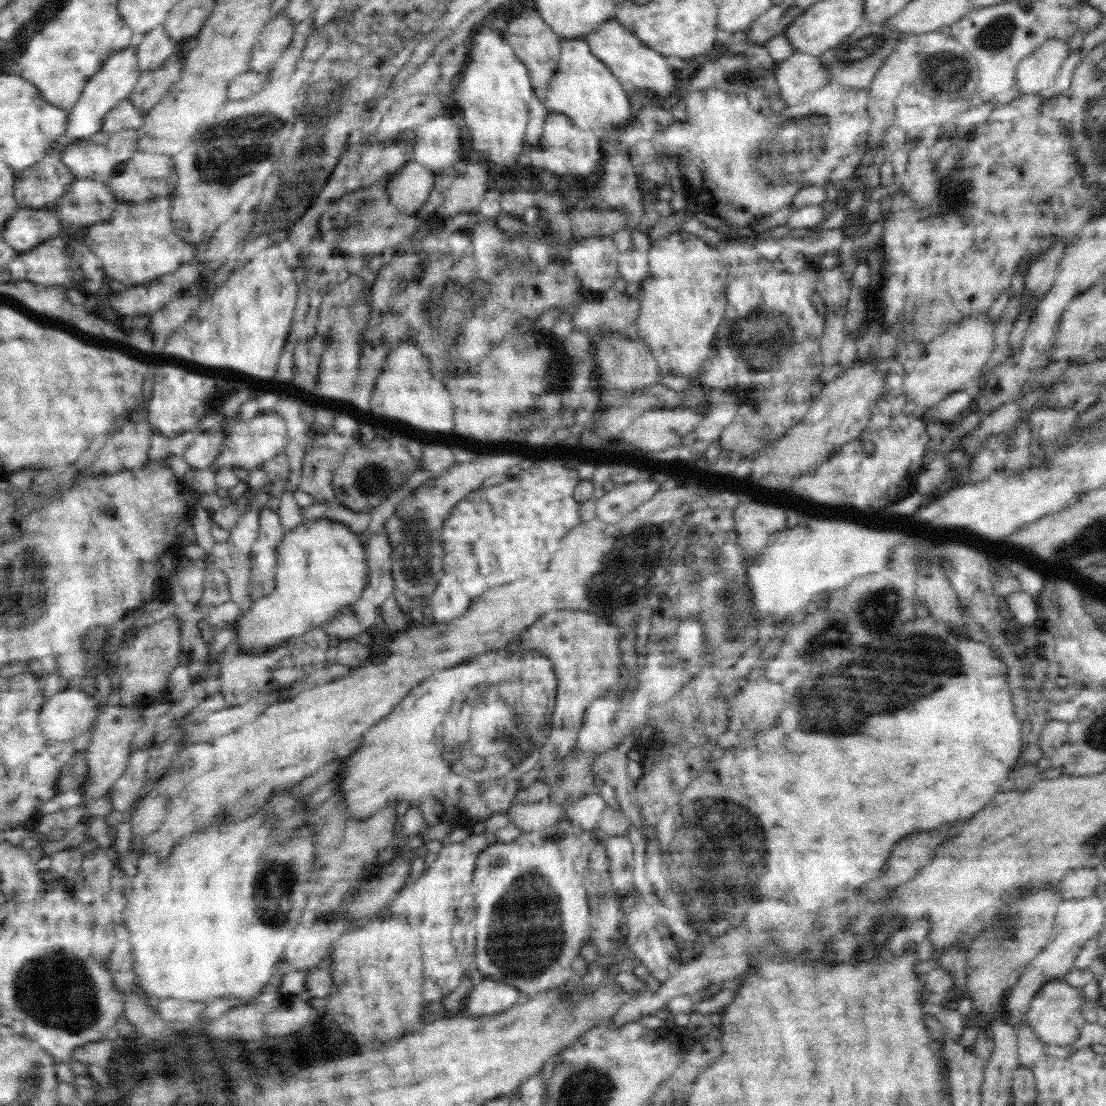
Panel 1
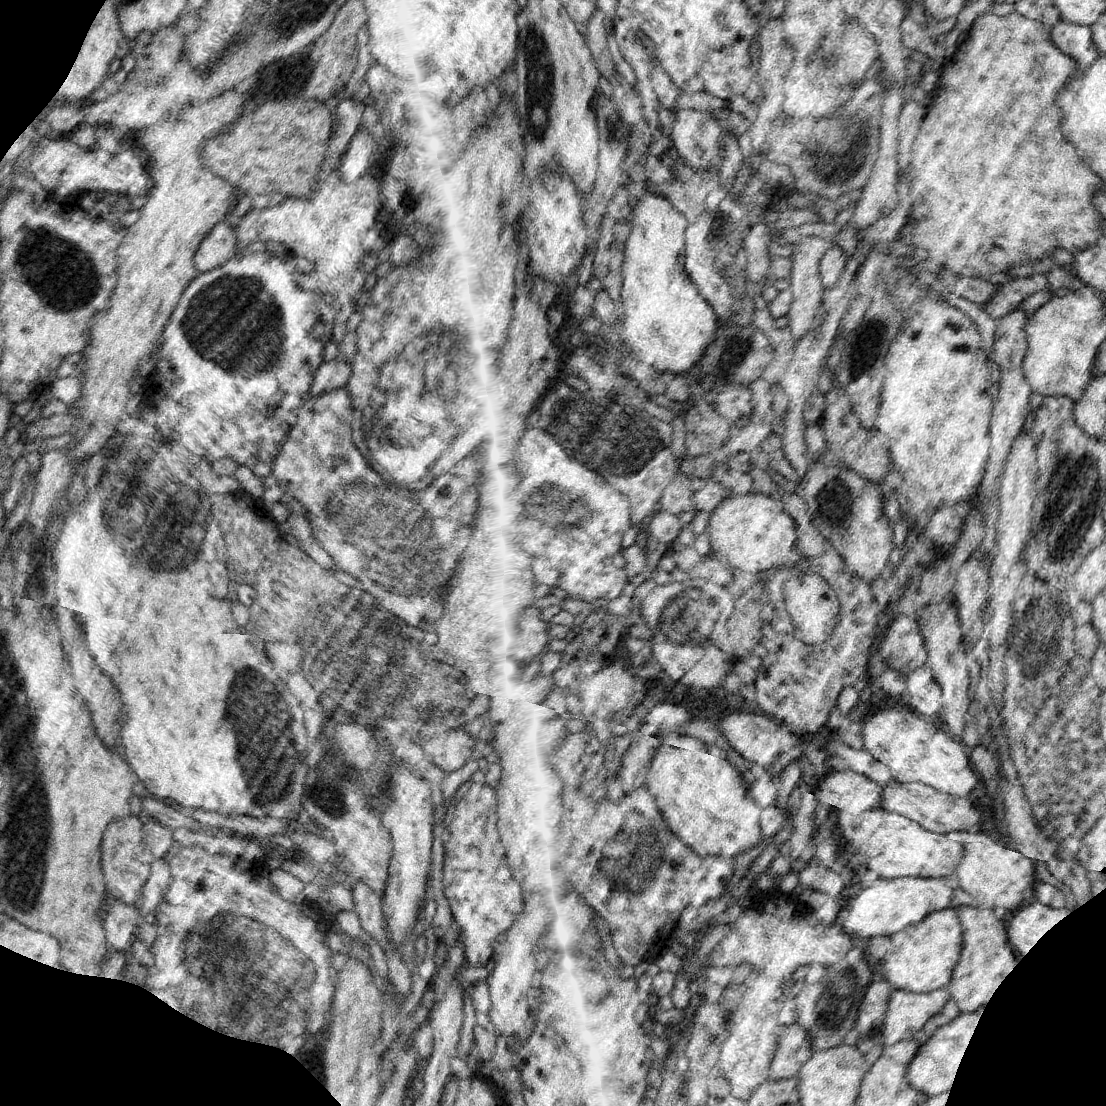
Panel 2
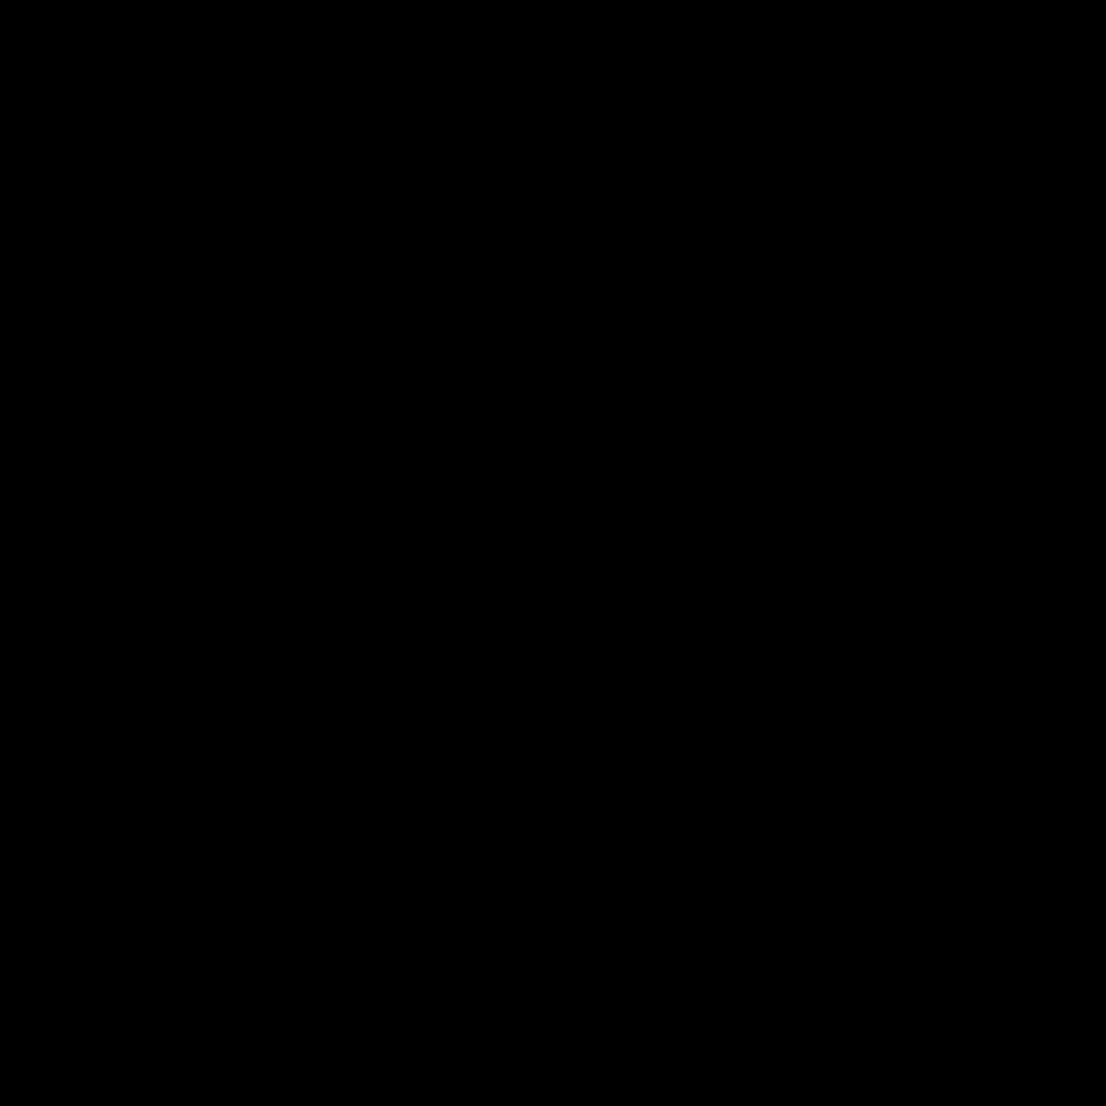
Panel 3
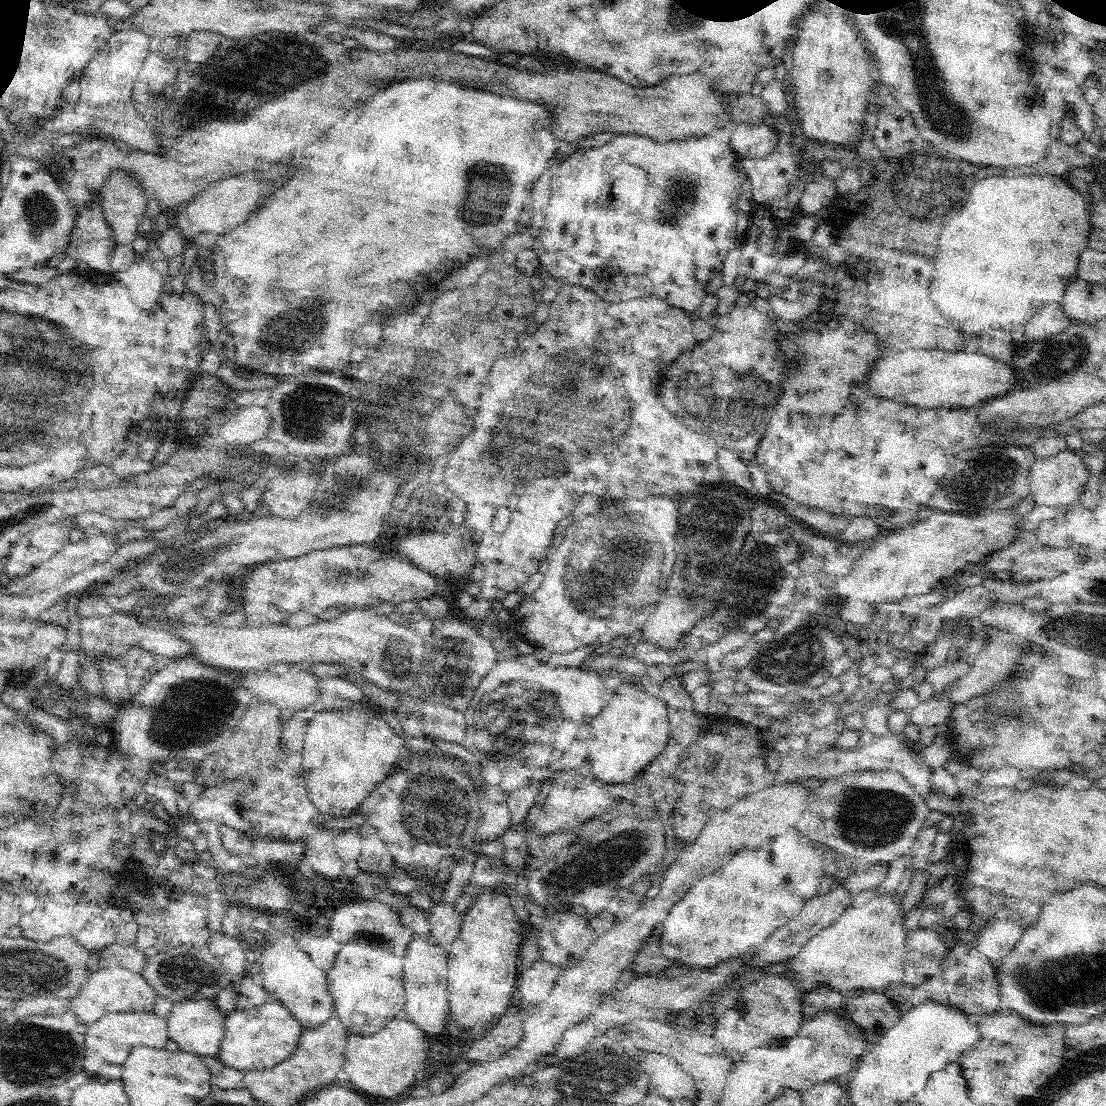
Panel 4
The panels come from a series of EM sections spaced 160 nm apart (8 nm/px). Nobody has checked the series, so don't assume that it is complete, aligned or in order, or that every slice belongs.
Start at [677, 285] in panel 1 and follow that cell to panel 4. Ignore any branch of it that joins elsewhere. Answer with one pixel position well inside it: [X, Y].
[344, 751]

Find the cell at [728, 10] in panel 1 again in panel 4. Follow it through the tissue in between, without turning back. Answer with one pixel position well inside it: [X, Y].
[197, 1026]

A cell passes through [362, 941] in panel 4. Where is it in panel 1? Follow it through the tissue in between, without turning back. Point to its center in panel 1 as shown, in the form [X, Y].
[588, 91]

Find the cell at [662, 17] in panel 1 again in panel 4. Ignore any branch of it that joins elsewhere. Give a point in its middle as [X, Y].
[256, 1038]

